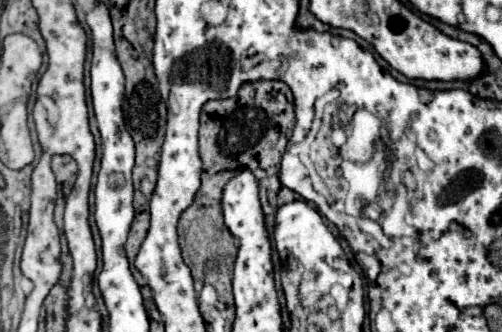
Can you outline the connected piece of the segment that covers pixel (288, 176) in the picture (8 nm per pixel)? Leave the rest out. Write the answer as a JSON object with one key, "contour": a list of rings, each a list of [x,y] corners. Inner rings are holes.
{"contour":[[[284,154],[282,158],[282,166],[280,166],[280,182],[298,192],[300,196],[304,196],[304,200],[318,200],[322,202],[322,196],[312,188],[310,176],[308,176],[308,168],[300,162],[298,156],[294,154]]]}

